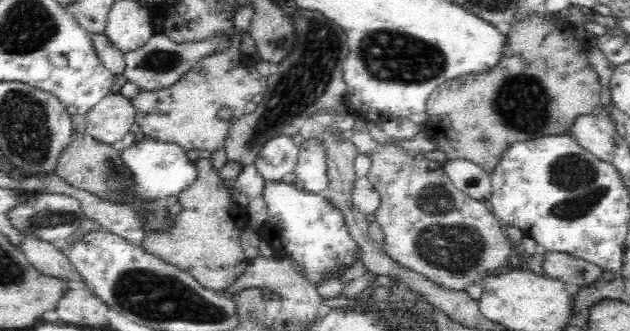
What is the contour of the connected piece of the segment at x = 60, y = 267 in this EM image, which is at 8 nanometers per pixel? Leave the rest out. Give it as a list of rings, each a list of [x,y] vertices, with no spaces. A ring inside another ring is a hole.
[[[22,238],[21,250],[40,273],[61,280],[77,280],[83,284],[83,275],[70,262],[70,254],[59,250],[58,244],[45,243],[35,238]]]

